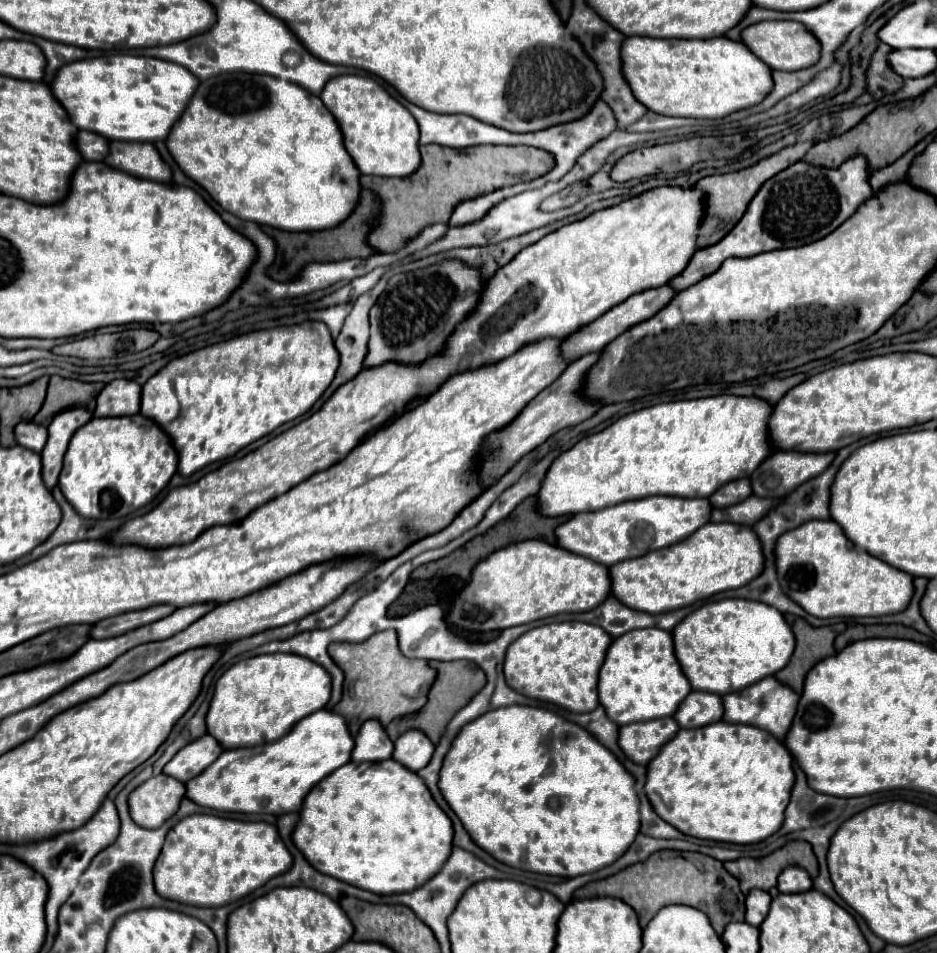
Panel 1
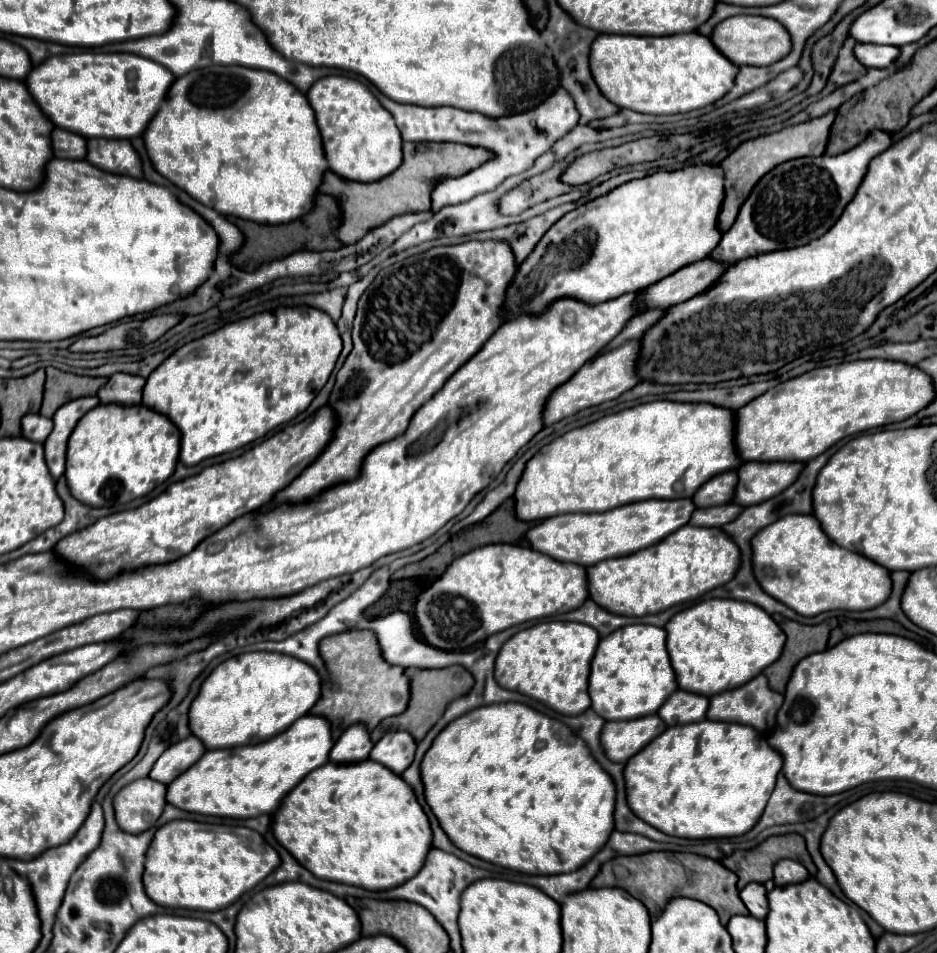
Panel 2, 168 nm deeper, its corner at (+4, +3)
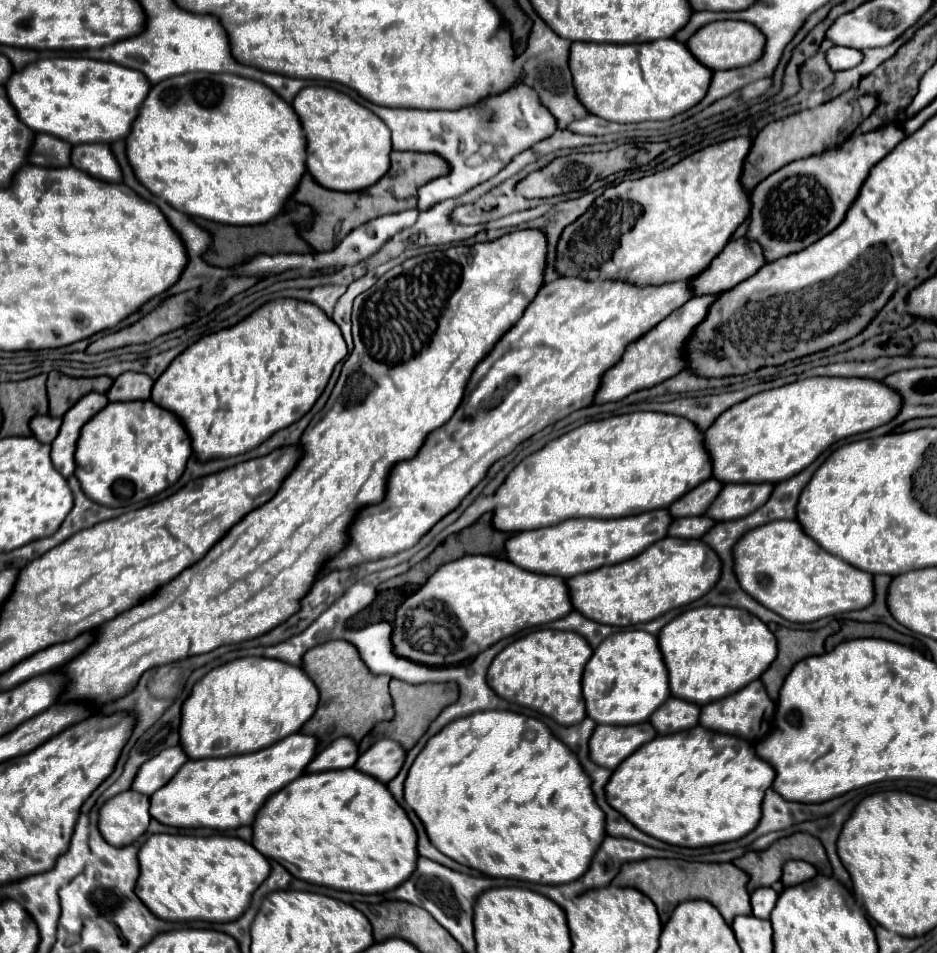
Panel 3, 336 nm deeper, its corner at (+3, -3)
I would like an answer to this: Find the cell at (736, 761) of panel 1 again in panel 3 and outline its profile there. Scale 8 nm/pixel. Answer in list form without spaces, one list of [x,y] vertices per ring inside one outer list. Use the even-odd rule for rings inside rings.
[[[696,726],[676,734],[656,736],[648,746],[640,746],[632,758],[626,758],[606,784],[608,804],[624,814],[636,828],[646,834],[684,848],[704,848],[724,842],[734,842],[746,836],[760,820],[760,804],[766,790],[772,786],[776,772],[764,762],[754,746],[732,734],[712,732]]]

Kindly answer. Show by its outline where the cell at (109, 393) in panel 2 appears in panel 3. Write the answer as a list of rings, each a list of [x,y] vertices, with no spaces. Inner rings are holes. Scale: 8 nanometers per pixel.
[[[124,372],[120,374],[112,388],[106,392],[108,402],[132,402],[132,400],[148,400],[152,390],[152,380],[146,374]]]

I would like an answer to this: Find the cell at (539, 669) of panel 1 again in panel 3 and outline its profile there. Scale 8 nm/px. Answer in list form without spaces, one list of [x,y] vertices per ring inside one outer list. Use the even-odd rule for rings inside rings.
[[[536,630],[524,638],[508,644],[492,662],[488,670],[488,684],[508,702],[532,708],[550,716],[558,724],[572,726],[586,718],[586,704],[582,696],[582,672],[592,656],[588,640],[576,632],[564,630]]]

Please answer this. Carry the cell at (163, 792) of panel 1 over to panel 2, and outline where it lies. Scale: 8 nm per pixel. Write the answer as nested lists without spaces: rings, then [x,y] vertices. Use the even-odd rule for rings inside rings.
[[[141,778],[121,788],[113,798],[117,824],[131,834],[139,834],[155,826],[165,808],[165,790],[165,784],[151,778]]]

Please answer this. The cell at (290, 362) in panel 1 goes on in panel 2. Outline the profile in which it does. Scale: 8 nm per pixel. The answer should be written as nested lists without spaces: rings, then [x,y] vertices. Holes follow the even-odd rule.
[[[279,306],[273,312],[261,312],[229,322],[173,352],[147,378],[143,404],[165,414],[181,430],[181,462],[195,466],[205,458],[237,450],[257,438],[263,438],[273,428],[307,410],[315,394],[329,380],[341,348],[343,340],[337,324],[325,312],[307,306]]]

